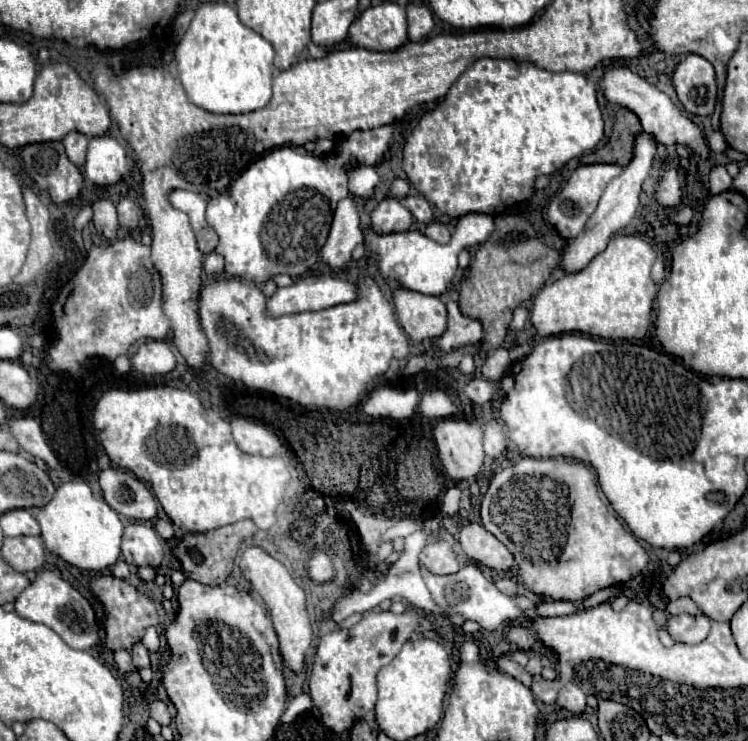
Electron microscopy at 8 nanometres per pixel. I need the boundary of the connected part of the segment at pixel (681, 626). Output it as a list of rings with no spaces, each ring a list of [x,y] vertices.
[[[699,612],[699,616],[695,614],[671,616],[667,622],[667,630],[673,636],[673,640],[685,642],[685,644],[697,644],[705,640],[705,636],[709,634],[709,628],[711,628],[711,620],[703,612]]]

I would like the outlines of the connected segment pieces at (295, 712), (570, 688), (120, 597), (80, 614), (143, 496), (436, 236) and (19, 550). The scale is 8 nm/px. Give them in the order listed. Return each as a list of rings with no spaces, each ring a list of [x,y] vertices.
[[[301,693],[293,698],[285,713],[281,718],[282,724],[290,724],[303,711],[310,709],[313,706],[312,699],[309,694]]]
[[[569,682],[569,684],[565,684],[561,688],[557,702],[565,710],[569,710],[571,714],[581,714],[585,710],[585,694],[583,694],[583,690],[575,682]]]
[[[99,576],[99,578],[93,578],[89,582],[89,588],[97,596],[97,600],[103,604],[103,612],[105,612],[105,646],[107,646],[107,650],[111,650],[111,652],[127,650],[127,652],[131,652],[131,648],[137,642],[141,642],[145,630],[149,626],[159,624],[155,604],[141,590],[131,586],[129,582],[119,580],[115,576]]]
[[[51,570],[37,572],[29,588],[25,588],[23,594],[15,600],[15,612],[31,622],[41,622],[49,626],[71,648],[77,648],[77,650],[93,648],[103,634],[103,628],[97,624],[91,604],[75,588],[71,588],[69,582],[65,582],[61,576],[55,576]]]
[[[107,468],[99,474],[103,500],[121,516],[149,522],[157,518],[157,498],[129,470]]]
[[[433,222],[433,224],[429,224],[429,226],[425,228],[425,236],[429,236],[431,240],[435,240],[435,242],[439,242],[439,244],[447,244],[449,238],[451,238],[451,230],[449,230],[445,224]]]
[[[39,536],[5,538],[1,556],[17,572],[33,572],[45,562],[45,550]]]

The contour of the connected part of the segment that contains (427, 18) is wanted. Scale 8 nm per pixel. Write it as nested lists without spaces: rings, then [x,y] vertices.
[[[409,4],[407,22],[409,22],[409,40],[427,40],[429,32],[433,30],[433,16],[425,6]]]

